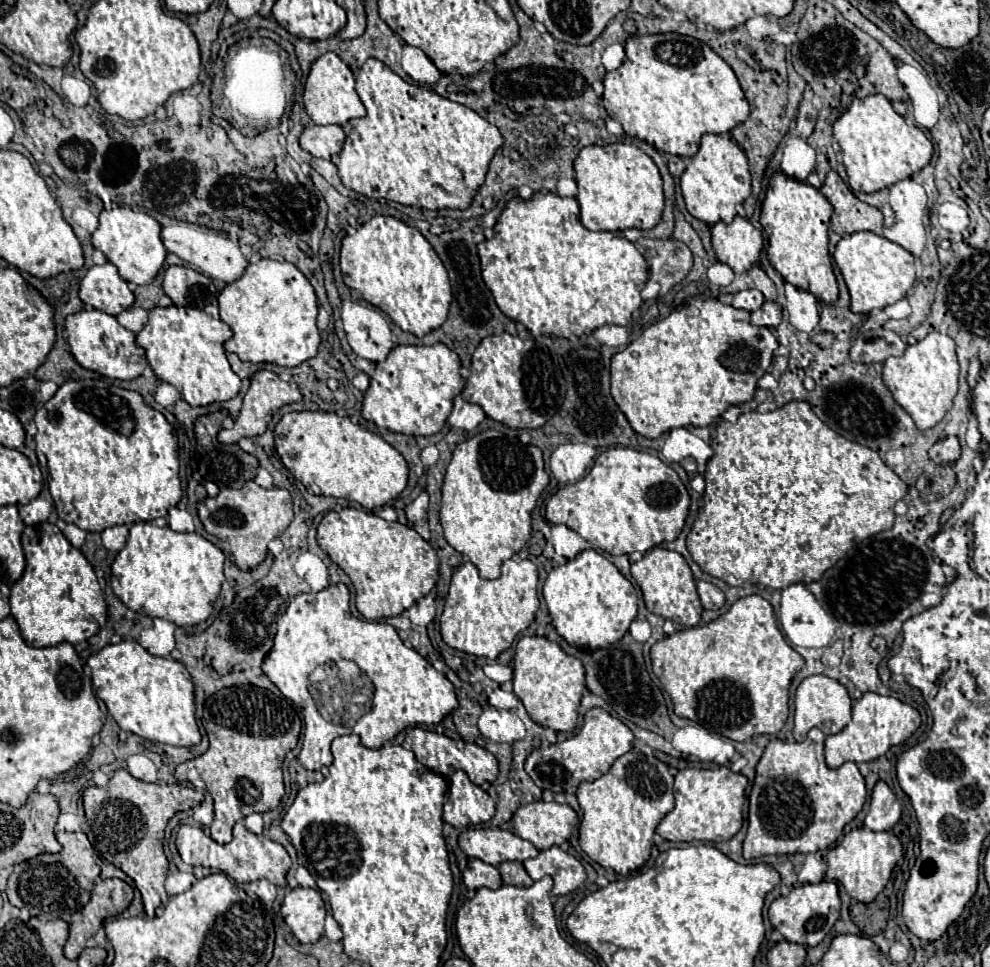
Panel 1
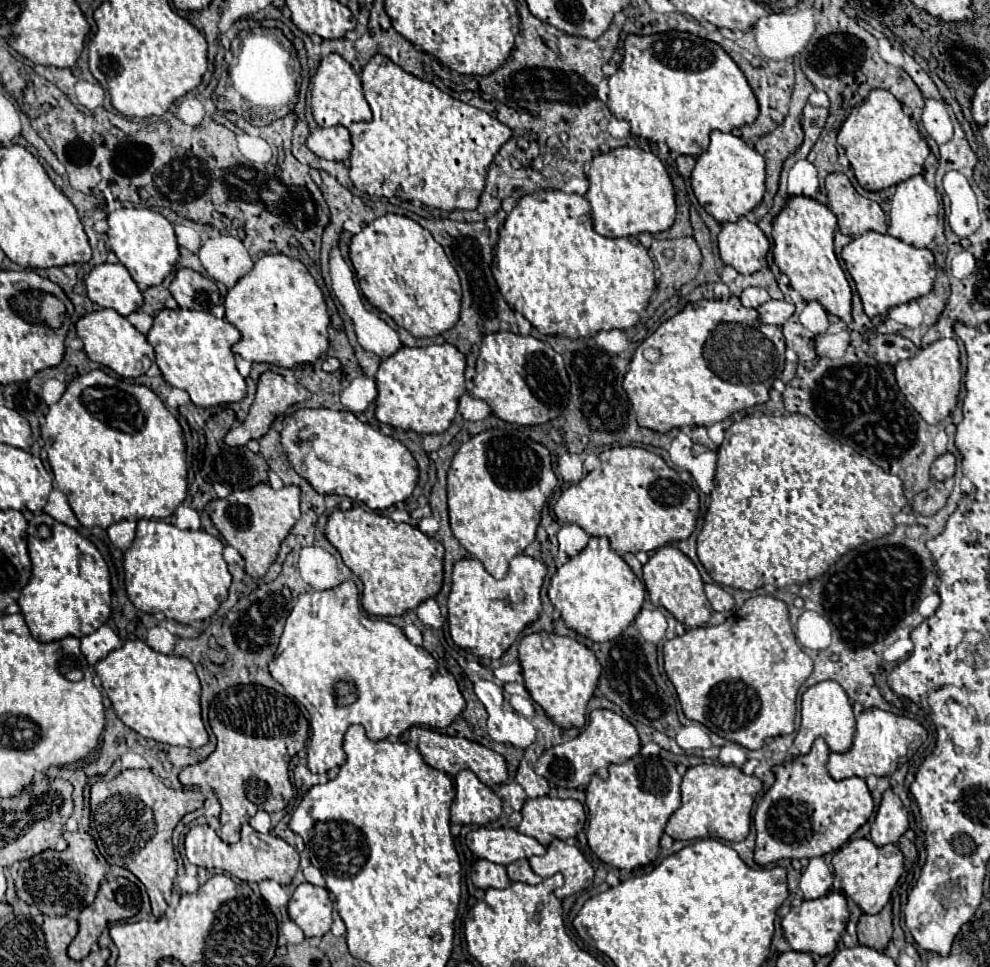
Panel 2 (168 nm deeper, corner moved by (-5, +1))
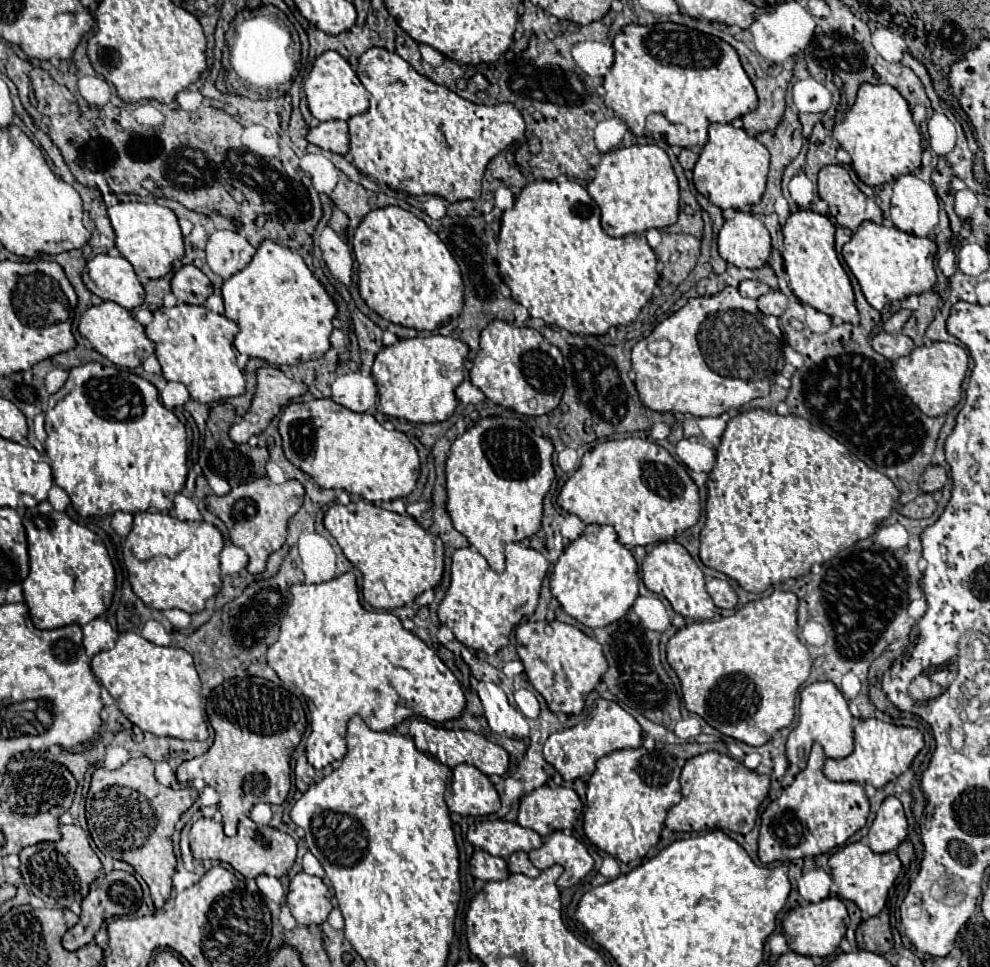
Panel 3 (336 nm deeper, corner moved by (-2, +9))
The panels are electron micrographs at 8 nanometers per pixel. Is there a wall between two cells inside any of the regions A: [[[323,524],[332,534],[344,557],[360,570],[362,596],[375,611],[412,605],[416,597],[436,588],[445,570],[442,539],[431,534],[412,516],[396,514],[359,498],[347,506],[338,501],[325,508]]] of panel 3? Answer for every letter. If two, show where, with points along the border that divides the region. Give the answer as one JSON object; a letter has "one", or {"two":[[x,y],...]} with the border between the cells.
{"A":"one"}

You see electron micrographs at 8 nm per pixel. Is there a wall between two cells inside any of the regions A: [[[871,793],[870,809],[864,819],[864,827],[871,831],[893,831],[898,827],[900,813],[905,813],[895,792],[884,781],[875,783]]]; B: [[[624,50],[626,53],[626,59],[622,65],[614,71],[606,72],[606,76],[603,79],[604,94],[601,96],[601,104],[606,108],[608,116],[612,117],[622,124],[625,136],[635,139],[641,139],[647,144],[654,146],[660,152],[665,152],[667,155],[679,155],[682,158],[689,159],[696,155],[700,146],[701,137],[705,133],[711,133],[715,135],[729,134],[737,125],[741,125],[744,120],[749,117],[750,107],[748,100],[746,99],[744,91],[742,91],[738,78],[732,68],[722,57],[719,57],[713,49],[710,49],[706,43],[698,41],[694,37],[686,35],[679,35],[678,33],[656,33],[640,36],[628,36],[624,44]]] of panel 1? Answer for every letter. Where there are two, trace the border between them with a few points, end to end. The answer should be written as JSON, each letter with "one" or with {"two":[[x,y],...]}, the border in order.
{"A":"one","B":"one"}

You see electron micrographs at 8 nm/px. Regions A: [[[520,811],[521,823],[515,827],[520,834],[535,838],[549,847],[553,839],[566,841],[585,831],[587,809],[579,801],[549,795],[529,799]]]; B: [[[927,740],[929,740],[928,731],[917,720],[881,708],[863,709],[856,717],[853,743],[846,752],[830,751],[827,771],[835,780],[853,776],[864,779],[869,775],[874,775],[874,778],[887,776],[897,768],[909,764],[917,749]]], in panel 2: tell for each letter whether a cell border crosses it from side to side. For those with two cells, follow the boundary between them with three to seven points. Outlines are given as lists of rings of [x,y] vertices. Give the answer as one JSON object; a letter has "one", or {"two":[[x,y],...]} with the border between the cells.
{"A":"one","B":"one"}

